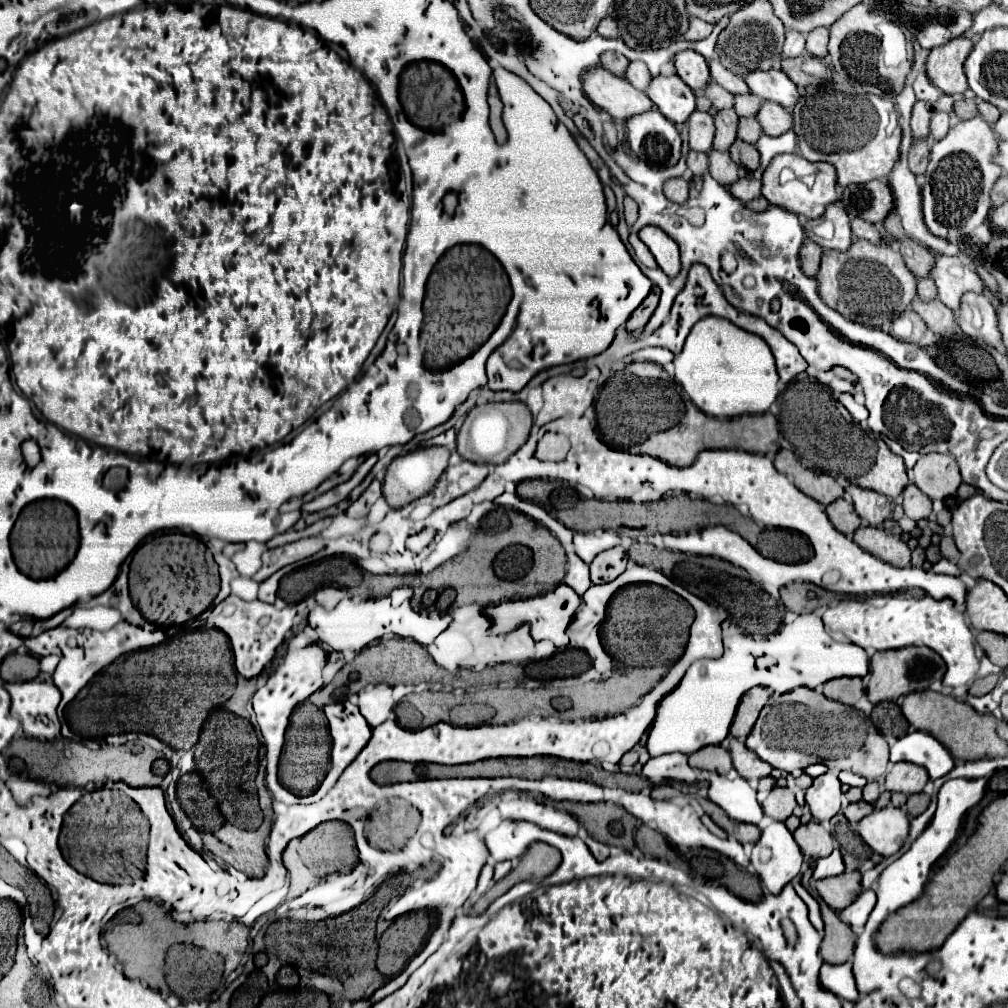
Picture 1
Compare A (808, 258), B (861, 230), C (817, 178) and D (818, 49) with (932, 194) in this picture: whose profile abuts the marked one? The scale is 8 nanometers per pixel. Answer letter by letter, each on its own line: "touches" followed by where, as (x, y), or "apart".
A: apart
B: apart
C: apart
D: apart

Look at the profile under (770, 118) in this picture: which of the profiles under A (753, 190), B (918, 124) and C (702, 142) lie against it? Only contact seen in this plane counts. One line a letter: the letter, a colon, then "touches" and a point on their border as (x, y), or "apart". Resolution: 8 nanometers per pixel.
A: apart
B: apart
C: apart

